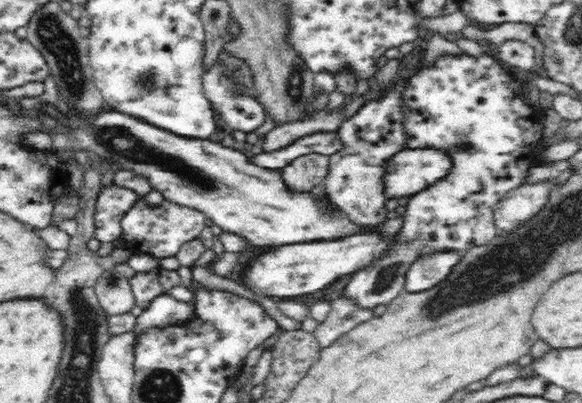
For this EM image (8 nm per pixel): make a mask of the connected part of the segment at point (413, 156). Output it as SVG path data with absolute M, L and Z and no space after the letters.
M405 149L395 154L389 161L390 172L387 175L387 199L413 196L423 189L431 188L434 184L447 178L455 168L454 158L446 150L441 149Z

